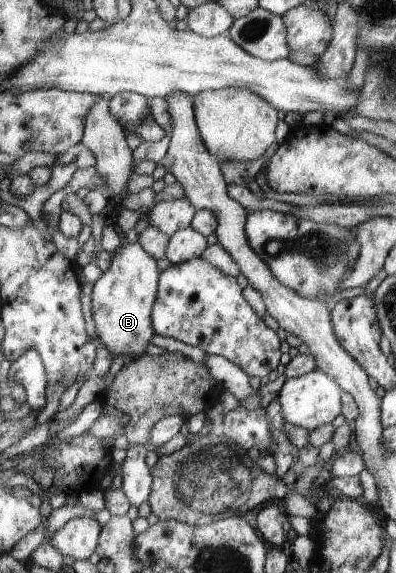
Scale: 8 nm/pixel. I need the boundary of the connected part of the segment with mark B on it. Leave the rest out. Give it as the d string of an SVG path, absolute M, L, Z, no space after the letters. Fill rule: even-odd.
M140 242L124 243L114 255L111 268L93 284L92 318L99 341L114 356L126 356L130 361L146 352L156 331L153 325L153 306L161 273L156 258L146 252Z

